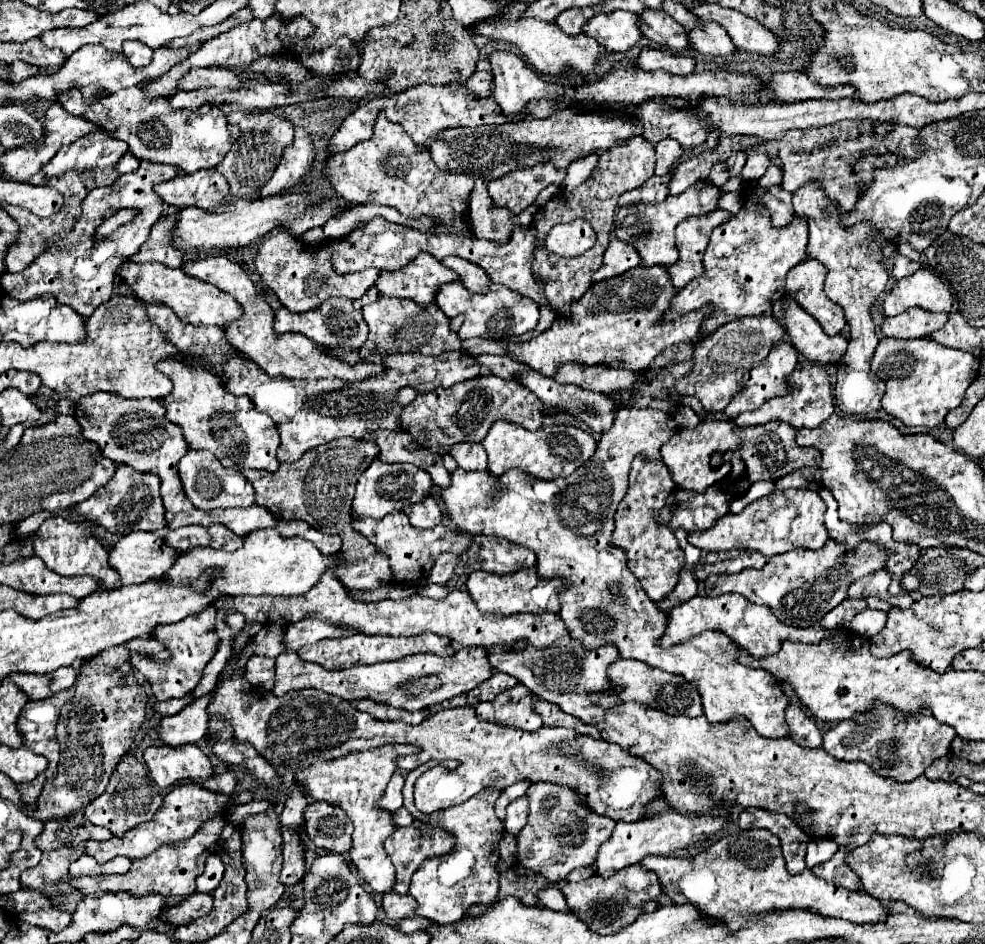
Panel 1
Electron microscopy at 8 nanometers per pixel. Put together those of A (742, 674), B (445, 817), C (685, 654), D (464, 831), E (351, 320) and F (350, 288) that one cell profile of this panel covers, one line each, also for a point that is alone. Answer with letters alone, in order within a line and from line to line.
A C
B D
E
F

